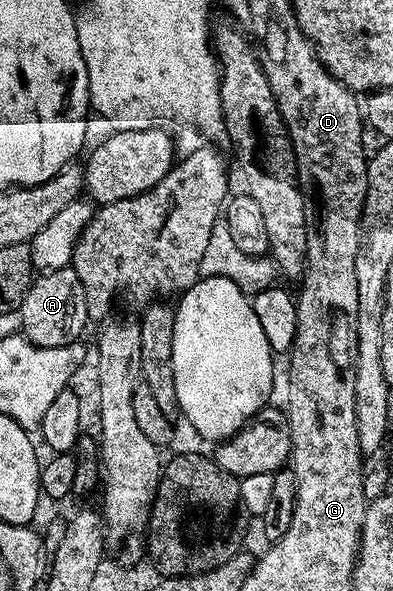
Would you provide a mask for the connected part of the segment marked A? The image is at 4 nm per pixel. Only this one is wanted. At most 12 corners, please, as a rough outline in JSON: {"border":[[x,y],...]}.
{"border":[[72,267],[39,274],[18,312],[40,348],[77,342],[88,325]]}

